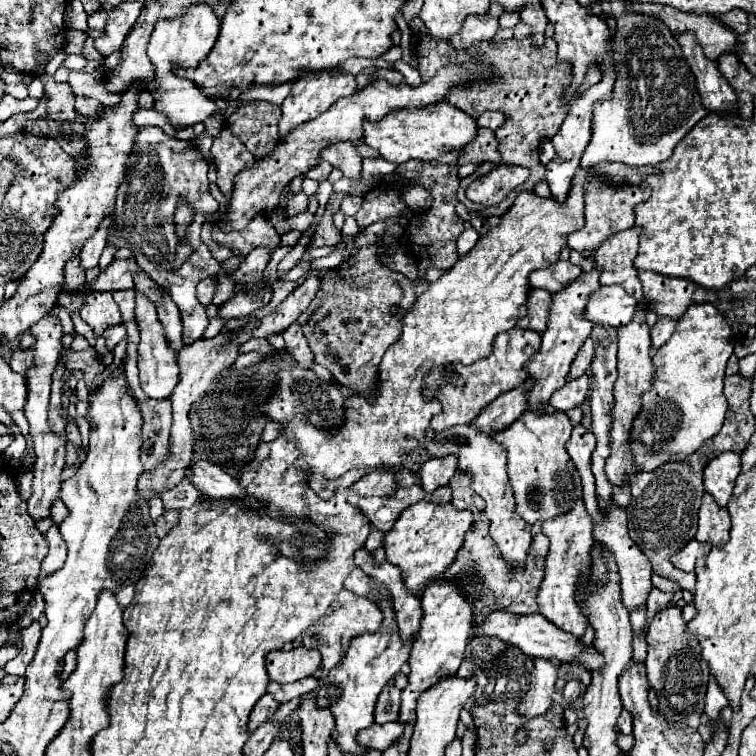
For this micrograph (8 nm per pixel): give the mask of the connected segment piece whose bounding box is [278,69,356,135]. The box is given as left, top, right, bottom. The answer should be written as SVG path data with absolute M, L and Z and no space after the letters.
M336 69L330 71L318 71L318 73L302 73L302 77L298 77L292 85L290 95L284 99L282 103L282 119L278 123L280 127L280 135L290 133L290 129L294 129L300 123L306 123L314 117L318 117L320 113L324 113L334 101L338 101L340 97L350 97L356 91L356 77L348 75L348 73L338 73Z

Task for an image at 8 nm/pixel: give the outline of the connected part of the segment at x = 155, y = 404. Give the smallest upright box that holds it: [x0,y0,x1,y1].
[138,401,172,471]

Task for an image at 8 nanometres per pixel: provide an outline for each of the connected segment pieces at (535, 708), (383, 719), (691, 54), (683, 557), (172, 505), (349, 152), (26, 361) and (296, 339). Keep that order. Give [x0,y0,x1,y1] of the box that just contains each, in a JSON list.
[[518,659,558,719],[374,685,400,723],[678,33,736,113],[670,539,710,571],[162,479,198,509],[322,141,362,180],[10,347,32,373],[282,325,314,369]]

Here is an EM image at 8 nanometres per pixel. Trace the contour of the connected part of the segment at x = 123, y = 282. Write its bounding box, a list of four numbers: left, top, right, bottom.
[78,259,140,293]

